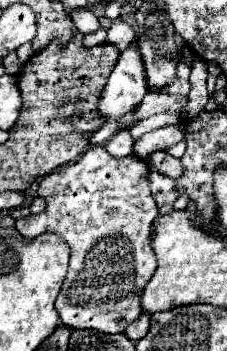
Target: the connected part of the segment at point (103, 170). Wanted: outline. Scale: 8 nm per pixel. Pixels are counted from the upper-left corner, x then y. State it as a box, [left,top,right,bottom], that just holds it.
[16,145,158,333]

